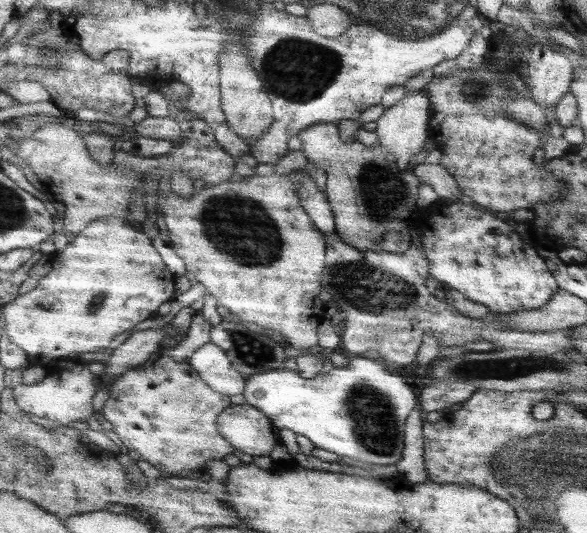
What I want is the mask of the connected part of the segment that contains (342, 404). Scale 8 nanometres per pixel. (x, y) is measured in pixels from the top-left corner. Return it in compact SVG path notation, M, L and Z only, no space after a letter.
M350 358L350 366L342 370L332 370L326 376L318 378L304 378L300 372L292 370L276 370L276 372L266 372L260 376L248 378L248 388L244 392L244 398L250 406L258 408L264 412L270 422L278 428L288 428L294 434L306 436L316 448L334 452L338 456L348 456L352 460L358 460L360 466L396 466L400 462L402 452L404 452L404 428L406 428L406 418L410 412L420 406L420 396L412 390L412 386L402 378L390 374L382 364L370 360L370 358Z

